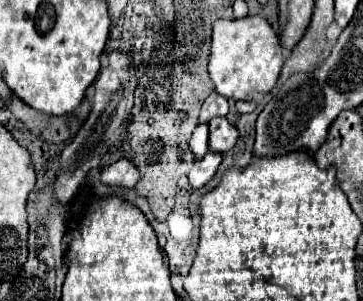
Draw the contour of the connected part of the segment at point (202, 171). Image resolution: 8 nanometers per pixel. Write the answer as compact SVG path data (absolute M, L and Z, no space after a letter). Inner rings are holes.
M211 151L203 159L197 159L195 165L193 165L193 169L189 171L189 183L191 183L191 187L199 189L199 187L207 185L213 179L219 163L221 163L221 153L211 153Z

